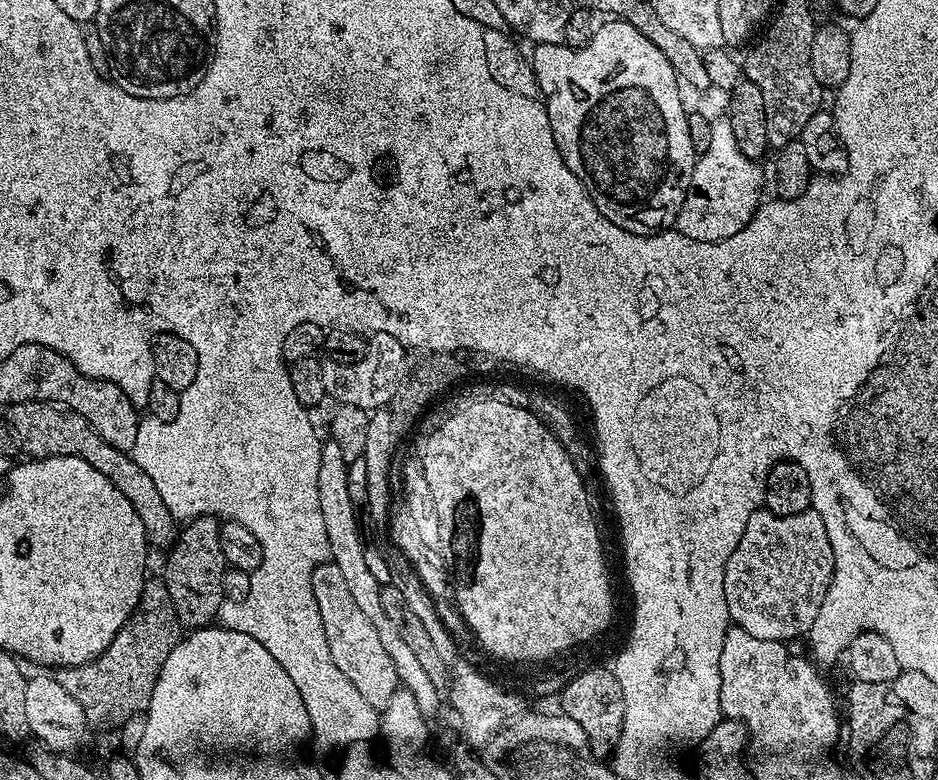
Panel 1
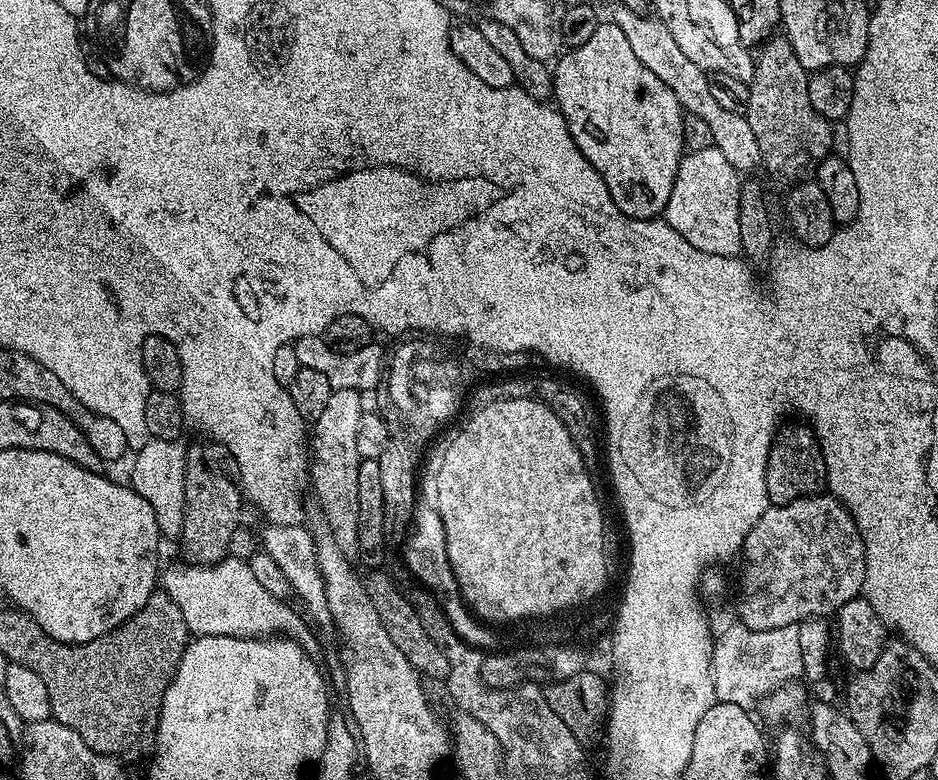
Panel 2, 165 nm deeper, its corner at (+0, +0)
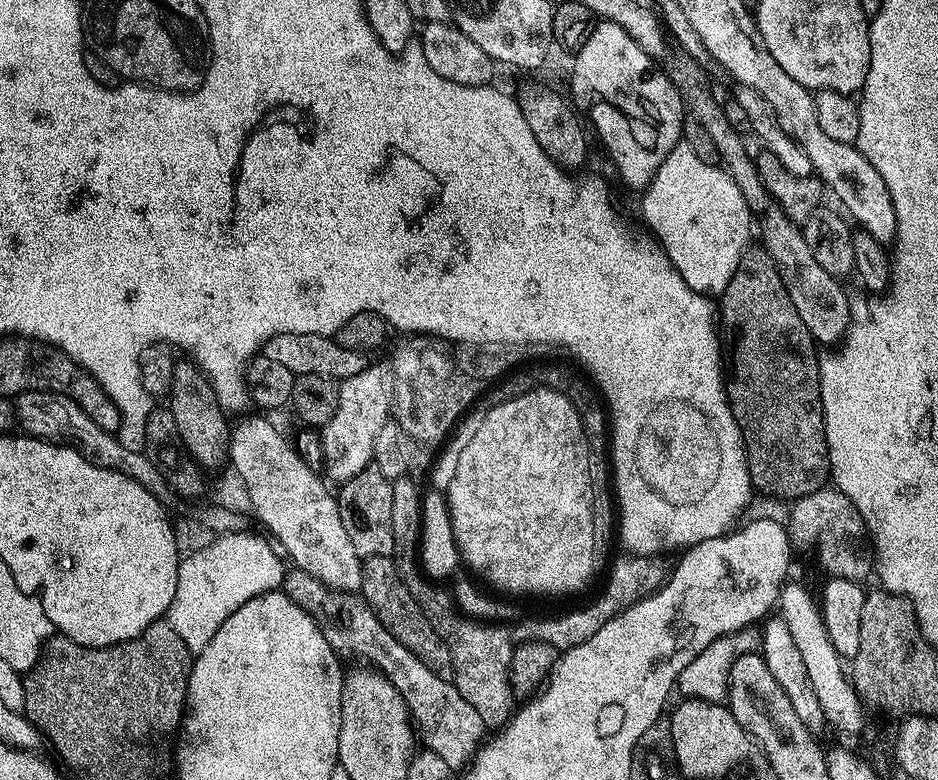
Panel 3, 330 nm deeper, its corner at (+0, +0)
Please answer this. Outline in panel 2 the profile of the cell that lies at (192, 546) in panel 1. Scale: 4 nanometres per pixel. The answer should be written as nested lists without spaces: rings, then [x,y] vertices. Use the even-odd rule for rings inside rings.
[[[208,438],[201,441],[201,444],[189,443],[184,454],[183,524],[178,542],[187,561],[216,564],[229,553],[242,516],[244,496],[235,479],[224,469],[224,445]]]

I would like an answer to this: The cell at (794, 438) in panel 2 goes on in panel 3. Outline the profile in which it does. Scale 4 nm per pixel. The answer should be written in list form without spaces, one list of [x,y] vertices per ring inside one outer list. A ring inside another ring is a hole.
[[[749,246],[738,258],[738,266],[734,266],[734,274],[730,277],[730,282],[726,282],[726,290],[719,293],[718,296],[718,328],[722,333],[722,356],[726,361],[728,404],[736,415],[736,425],[740,428],[741,436],[744,437],[753,489],[757,493],[765,492],[768,496],[777,496],[780,500],[788,500],[787,502],[795,502],[801,500],[806,494],[814,494],[820,488],[825,487],[830,480],[828,443],[826,442],[824,411],[820,397],[820,356],[818,351],[816,352],[818,344],[813,340],[810,330],[806,330],[806,322],[802,322],[798,310],[794,310],[794,302],[790,302],[790,294],[786,294],[786,286],[782,286],[782,278],[774,266],[774,258],[770,258],[770,254],[764,247]]]

